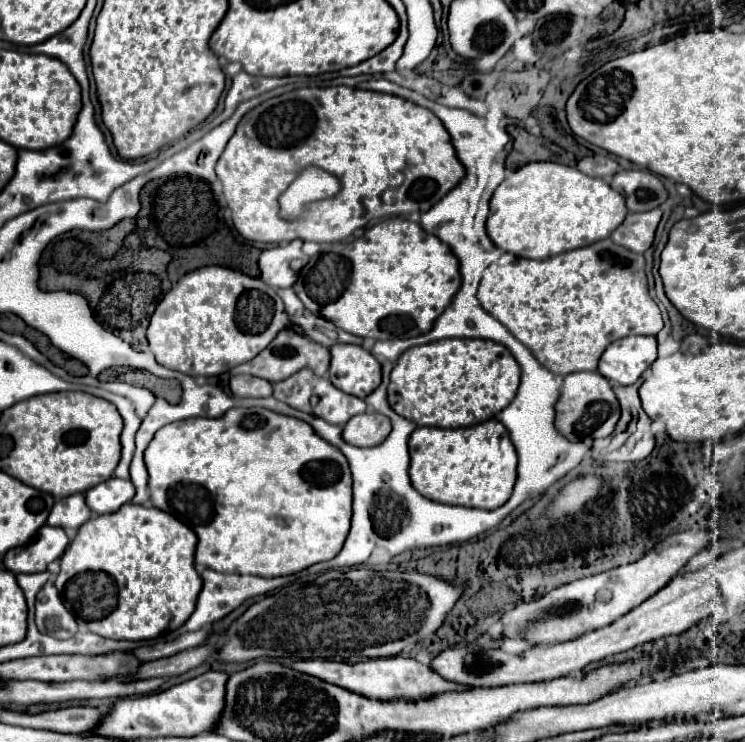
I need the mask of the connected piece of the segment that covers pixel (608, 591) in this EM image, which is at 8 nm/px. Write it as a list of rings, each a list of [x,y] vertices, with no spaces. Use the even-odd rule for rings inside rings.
[[[686,530],[672,534],[670,538],[658,542],[654,550],[650,550],[644,558],[632,564],[624,564],[618,568],[612,568],[608,572],[600,572],[590,578],[580,578],[570,584],[558,586],[550,592],[546,592],[542,598],[524,602],[520,606],[514,606],[512,610],[504,612],[502,622],[502,636],[510,640],[528,642],[530,646],[538,644],[554,644],[554,642],[568,642],[574,638],[580,638],[592,630],[610,626],[624,614],[628,614],[632,608],[642,604],[646,598],[656,594],[662,586],[668,584],[668,580],[700,550],[712,542],[714,536],[708,530]]]

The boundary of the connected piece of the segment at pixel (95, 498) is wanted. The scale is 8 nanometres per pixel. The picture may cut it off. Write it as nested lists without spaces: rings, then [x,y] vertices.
[[[110,478],[86,490],[86,504],[96,514],[110,514],[116,512],[122,504],[130,502],[132,496],[134,496],[134,486],[130,480]]]

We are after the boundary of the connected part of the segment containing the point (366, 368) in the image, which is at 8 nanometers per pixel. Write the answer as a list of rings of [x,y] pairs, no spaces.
[[[334,344],[330,354],[332,362],[328,374],[336,388],[358,398],[366,398],[378,388],[382,378],[380,364],[368,350],[354,344]]]

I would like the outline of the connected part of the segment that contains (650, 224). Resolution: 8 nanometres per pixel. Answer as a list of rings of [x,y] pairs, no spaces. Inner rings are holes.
[[[650,210],[650,214],[628,214],[626,220],[612,232],[612,242],[626,246],[634,252],[646,252],[652,246],[656,226],[662,218],[662,210]]]

